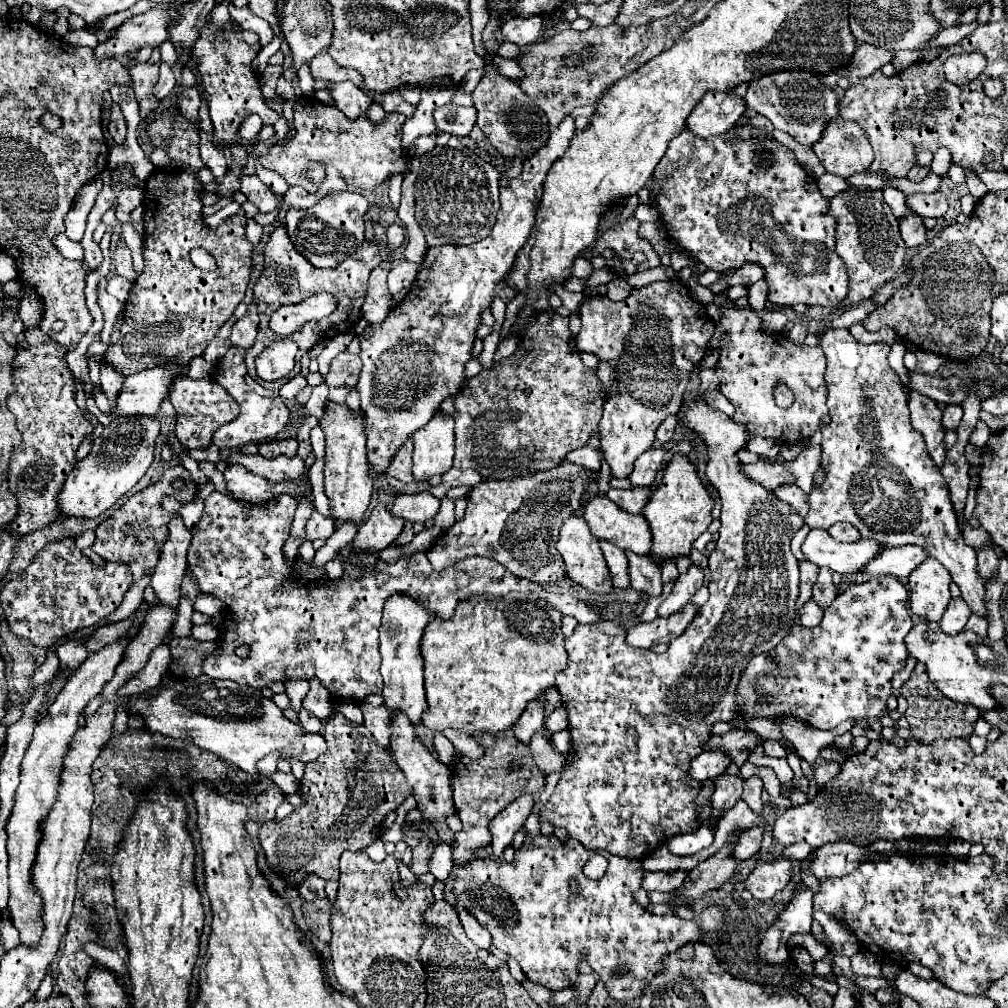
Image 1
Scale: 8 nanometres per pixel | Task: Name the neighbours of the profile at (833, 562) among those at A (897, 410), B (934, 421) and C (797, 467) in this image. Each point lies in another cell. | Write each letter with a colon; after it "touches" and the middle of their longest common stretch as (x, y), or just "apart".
A: touches (873, 541)
B: apart
C: apart

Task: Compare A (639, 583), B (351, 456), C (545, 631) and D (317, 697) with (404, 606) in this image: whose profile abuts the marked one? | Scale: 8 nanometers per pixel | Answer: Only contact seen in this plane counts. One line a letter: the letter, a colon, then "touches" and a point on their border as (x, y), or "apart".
A: apart
B: apart
C: touches (422, 669)
D: apart

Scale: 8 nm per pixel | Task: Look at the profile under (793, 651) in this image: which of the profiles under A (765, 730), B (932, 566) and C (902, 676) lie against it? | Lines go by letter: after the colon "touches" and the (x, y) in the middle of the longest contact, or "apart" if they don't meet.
A: touches (763, 717)
B: touches (908, 597)
C: touches (898, 671)

